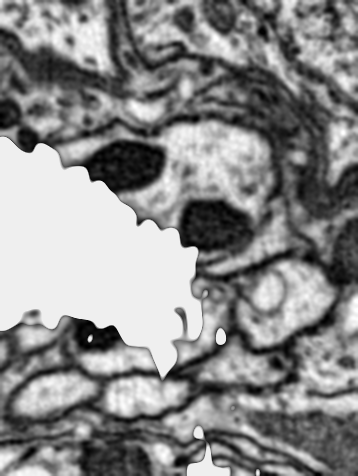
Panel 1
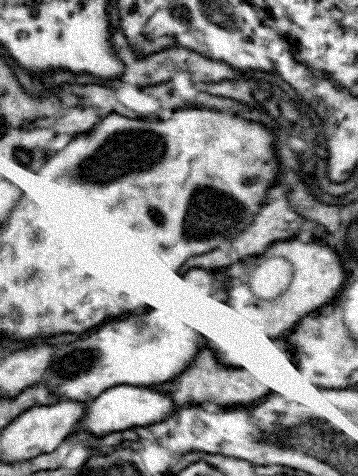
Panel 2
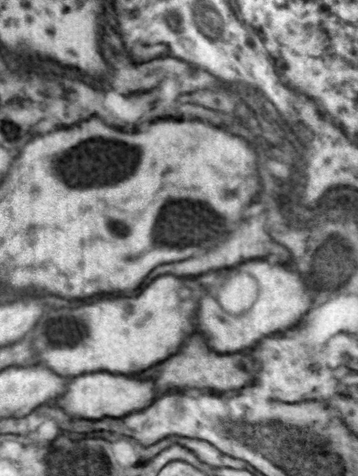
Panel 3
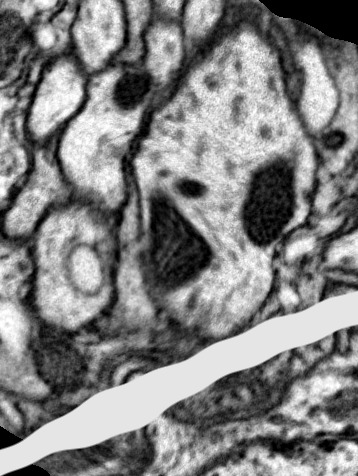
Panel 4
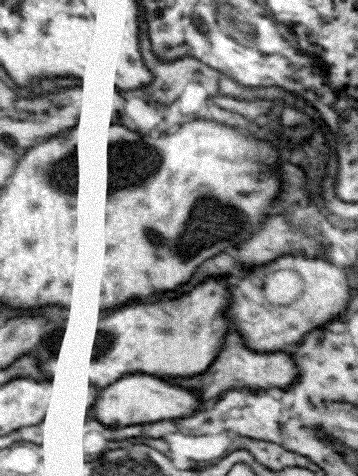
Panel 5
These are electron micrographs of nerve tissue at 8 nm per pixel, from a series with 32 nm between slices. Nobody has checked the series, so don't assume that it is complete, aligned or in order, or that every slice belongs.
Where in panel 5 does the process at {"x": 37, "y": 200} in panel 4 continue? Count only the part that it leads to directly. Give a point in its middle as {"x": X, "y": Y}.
{"x": 240, "y": 367}

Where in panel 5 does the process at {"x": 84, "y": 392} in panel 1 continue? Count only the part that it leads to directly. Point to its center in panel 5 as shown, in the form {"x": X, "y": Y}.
{"x": 21, "y": 403}

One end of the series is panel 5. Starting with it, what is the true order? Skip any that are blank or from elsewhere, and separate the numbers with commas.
5, 4, 2, 3, 1

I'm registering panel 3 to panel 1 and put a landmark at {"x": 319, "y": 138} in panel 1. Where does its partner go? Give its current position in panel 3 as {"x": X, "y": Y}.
{"x": 302, "y": 154}

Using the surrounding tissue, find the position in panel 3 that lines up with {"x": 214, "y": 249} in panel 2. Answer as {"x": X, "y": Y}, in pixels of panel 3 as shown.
{"x": 186, "y": 257}

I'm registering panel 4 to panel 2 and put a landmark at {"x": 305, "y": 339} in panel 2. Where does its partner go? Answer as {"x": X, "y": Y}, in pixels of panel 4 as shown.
{"x": 15, "y": 261}

